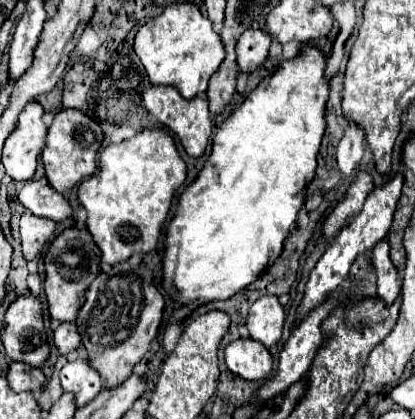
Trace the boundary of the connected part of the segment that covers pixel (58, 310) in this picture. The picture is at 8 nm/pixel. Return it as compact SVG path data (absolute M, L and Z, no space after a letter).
M70 227L64 229L62 235L58 235L50 247L48 255L44 257L44 267L46 267L46 279L44 279L44 291L48 299L48 311L52 319L64 321L60 327L54 331L54 343L58 347L58 353L64 355L72 349L80 347L80 333L76 325L76 315L80 311L80 297L84 297L84 291L88 285L96 279L100 273L100 249L96 249L96 243L92 241L90 233L86 227Z

